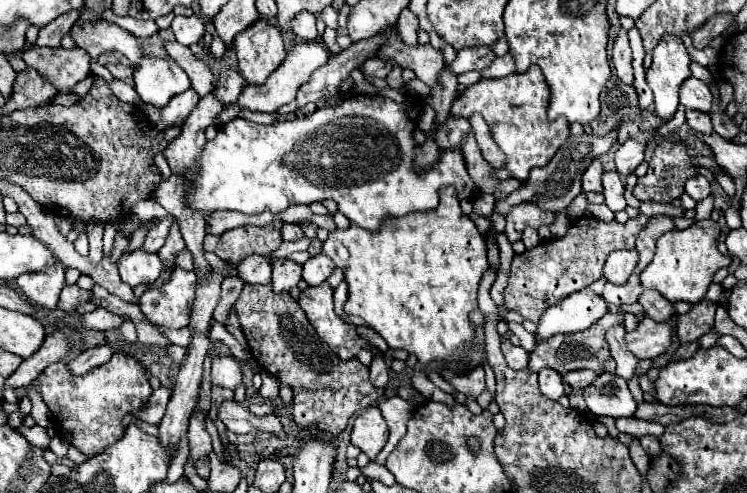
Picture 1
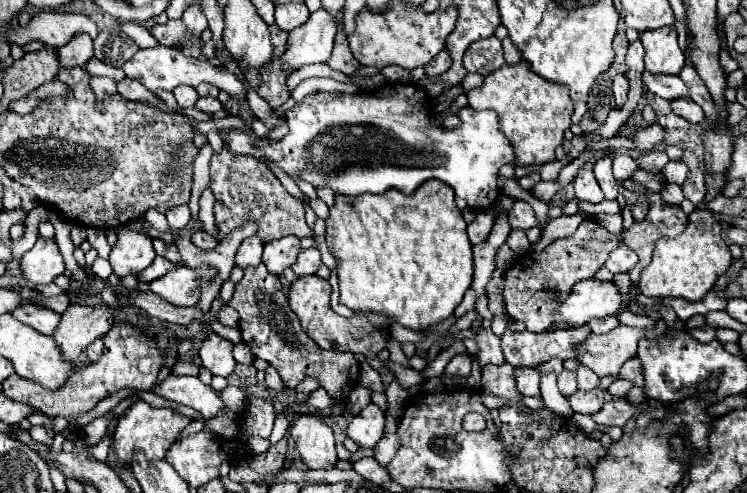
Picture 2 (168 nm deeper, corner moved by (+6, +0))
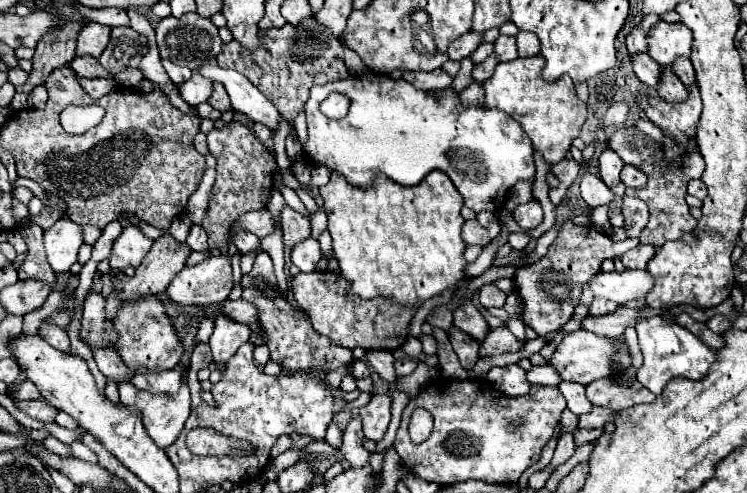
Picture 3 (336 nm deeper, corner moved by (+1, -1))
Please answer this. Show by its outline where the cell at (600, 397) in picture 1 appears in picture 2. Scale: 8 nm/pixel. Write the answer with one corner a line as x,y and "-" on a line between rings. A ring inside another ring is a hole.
596,387
592,391
576,391
568,401
570,401
570,407
576,411
576,413
596,413
602,409
604,403
612,401
614,397
608,393
608,389
604,387

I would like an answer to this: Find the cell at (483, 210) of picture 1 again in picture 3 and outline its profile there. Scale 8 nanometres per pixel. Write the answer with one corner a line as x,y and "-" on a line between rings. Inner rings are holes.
441,170
429,172
417,186
399,186
391,178
377,174
377,180
369,188
353,186
339,172
331,172
331,180
325,186
319,186
323,198
323,208
329,216
327,230
333,238
333,254
339,262
341,274
351,280
351,292
361,298
389,296
405,306
419,306
435,294
451,288
463,280
463,250
465,242
461,240
461,208
463,200
449,176

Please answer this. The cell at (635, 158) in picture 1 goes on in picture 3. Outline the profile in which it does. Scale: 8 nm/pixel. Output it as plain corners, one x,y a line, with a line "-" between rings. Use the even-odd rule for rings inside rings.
625,166
621,170
621,182
631,188
643,188
647,184
647,176
635,166

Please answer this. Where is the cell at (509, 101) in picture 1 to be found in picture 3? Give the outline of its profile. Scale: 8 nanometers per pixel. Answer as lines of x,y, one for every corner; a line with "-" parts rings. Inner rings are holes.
541,54
499,62
493,76
483,82
485,106
499,108
515,118
543,158
549,164
557,164
565,158
571,142
579,136
579,130
587,118
587,104
575,94
575,86
569,76
561,76
557,82
545,82
541,76
543,66
545,58

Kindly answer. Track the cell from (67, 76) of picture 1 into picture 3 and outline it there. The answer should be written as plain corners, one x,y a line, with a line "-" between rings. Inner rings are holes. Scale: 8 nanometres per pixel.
89,22
87,26
83,26
83,30
79,32
77,38
77,54
89,54
93,58
99,58
103,54
103,50
107,48
109,36
111,36
111,28
97,24
97,22

